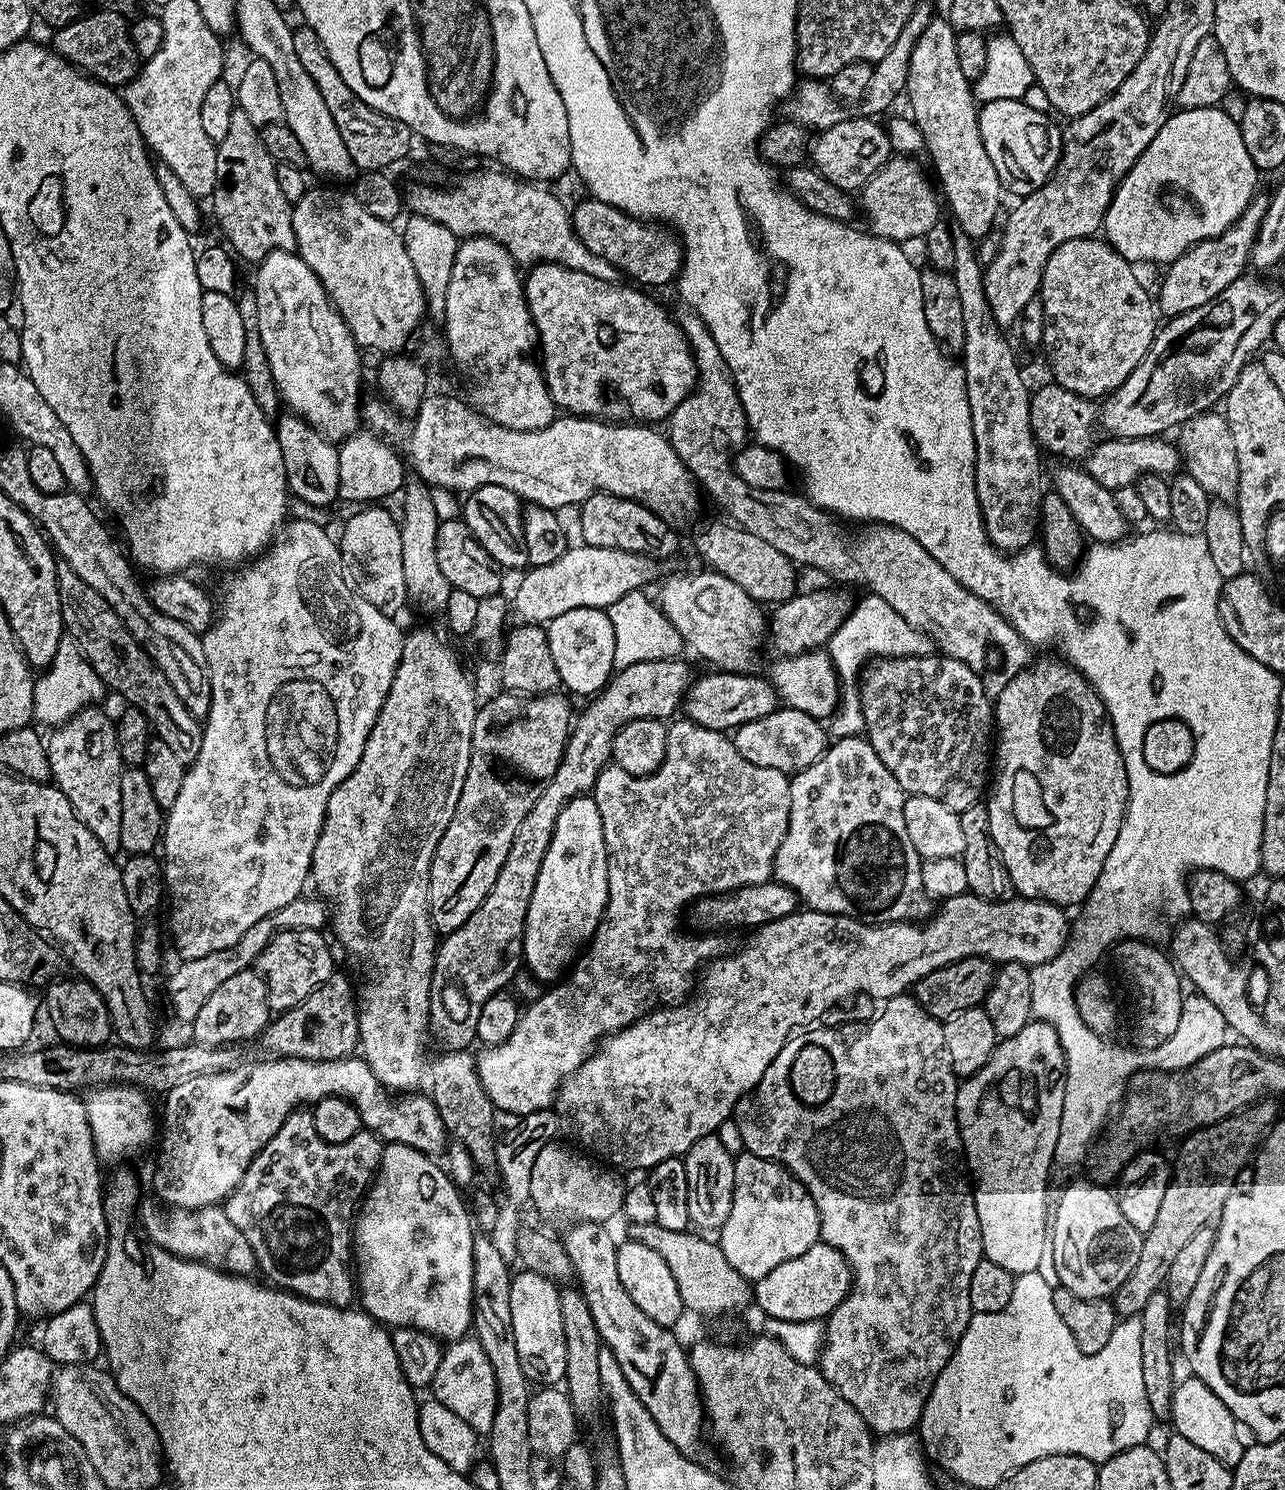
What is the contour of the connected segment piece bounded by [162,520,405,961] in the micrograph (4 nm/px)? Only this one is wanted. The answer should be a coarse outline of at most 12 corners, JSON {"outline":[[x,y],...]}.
{"outline":[[312,520],[237,571],[162,833],[181,961],[305,891],[405,633]]}

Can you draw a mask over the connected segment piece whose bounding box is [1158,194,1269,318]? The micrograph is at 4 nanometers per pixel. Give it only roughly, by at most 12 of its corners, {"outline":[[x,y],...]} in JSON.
{"outline":[[1267,195],[1221,236],[1167,265],[1161,317],[1181,316],[1245,275]]}

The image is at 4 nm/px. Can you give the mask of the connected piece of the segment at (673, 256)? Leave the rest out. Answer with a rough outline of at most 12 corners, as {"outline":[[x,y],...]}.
{"outline":[[587,199],[571,213],[582,246],[640,286],[673,283],[675,231]]}

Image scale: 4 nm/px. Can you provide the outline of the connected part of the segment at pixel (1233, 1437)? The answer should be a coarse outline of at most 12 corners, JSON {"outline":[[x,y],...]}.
{"outline":[[1186,1376],[1171,1396],[1177,1435],[1233,1469],[1246,1446],[1226,1404]]}

